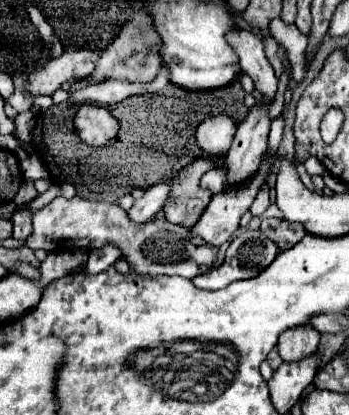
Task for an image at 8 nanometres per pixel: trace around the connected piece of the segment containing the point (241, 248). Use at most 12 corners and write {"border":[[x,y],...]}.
{"border":[[241,231],[225,261],[193,279],[223,289],[267,269],[279,249],[261,231]]}

